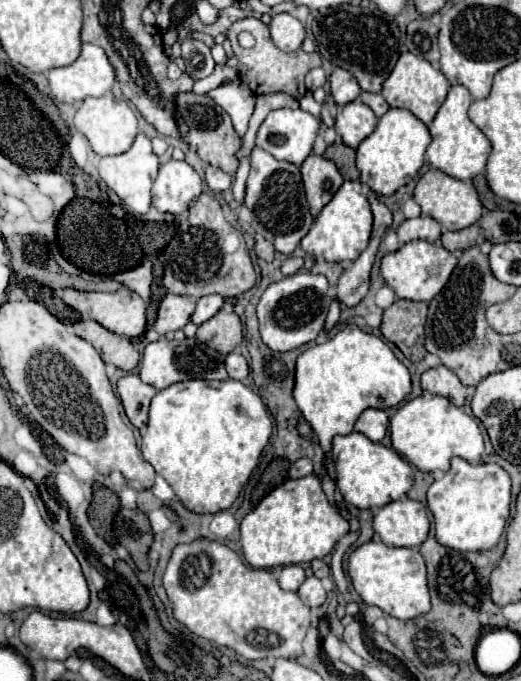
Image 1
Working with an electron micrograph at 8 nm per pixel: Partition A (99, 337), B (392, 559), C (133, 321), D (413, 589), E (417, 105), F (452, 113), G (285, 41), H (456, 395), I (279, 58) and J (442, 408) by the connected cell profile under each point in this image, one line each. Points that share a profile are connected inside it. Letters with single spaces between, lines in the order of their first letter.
A
B D
C
E
F
G
H
I
J

